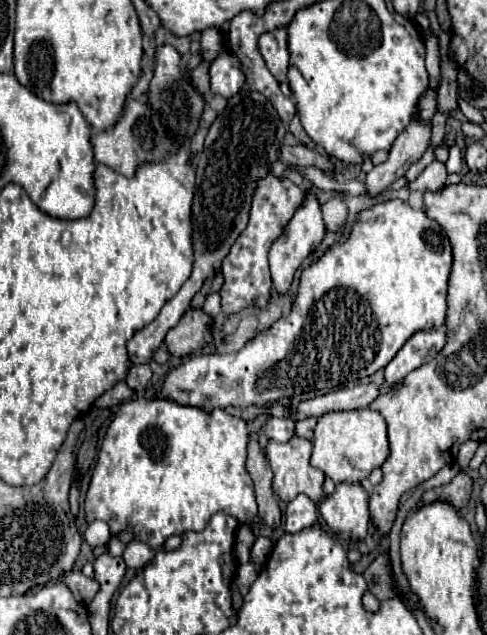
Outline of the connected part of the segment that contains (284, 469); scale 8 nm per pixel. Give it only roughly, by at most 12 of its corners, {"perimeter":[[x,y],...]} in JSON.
{"perimeter":[[270,440],[266,460],[274,494],[324,498],[324,474],[310,466],[312,442]]}

